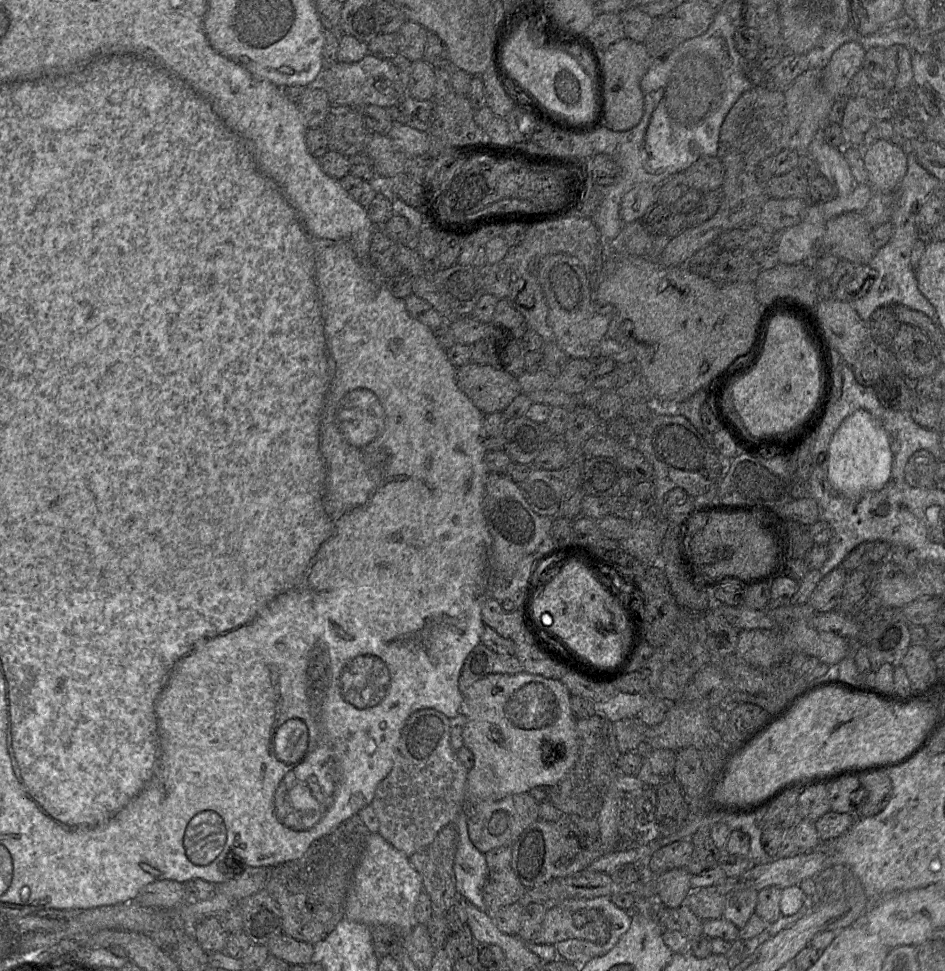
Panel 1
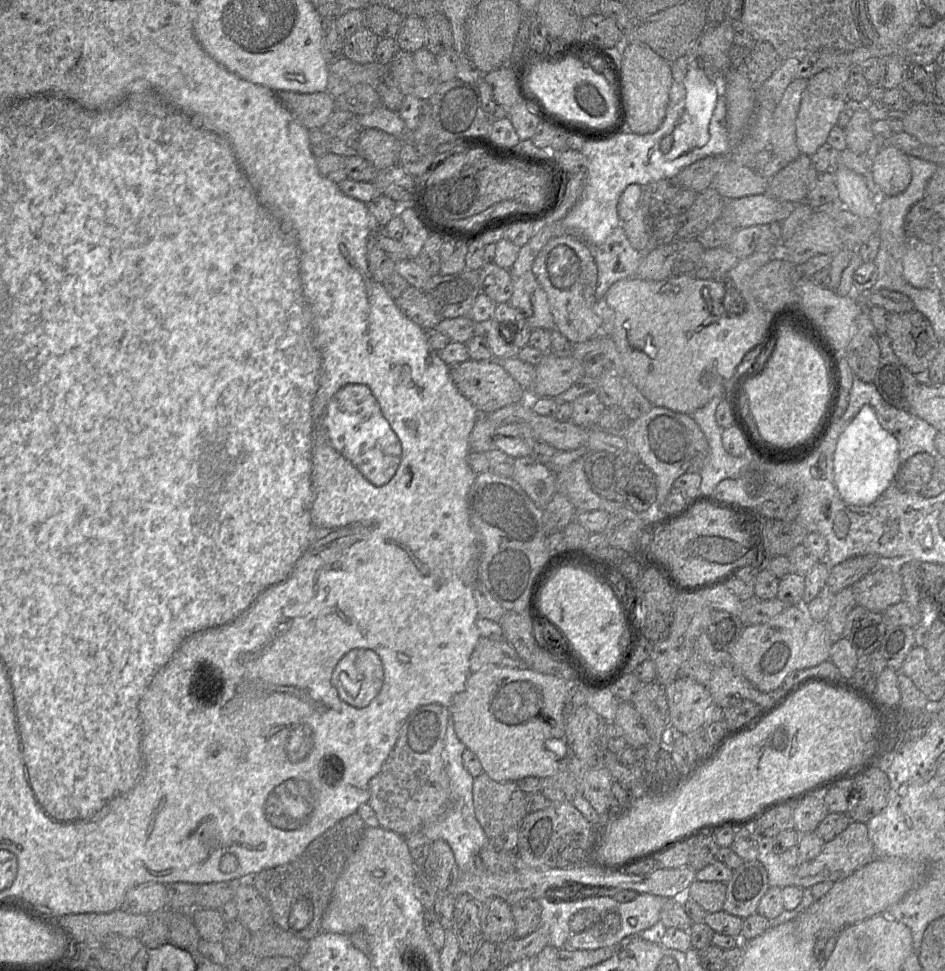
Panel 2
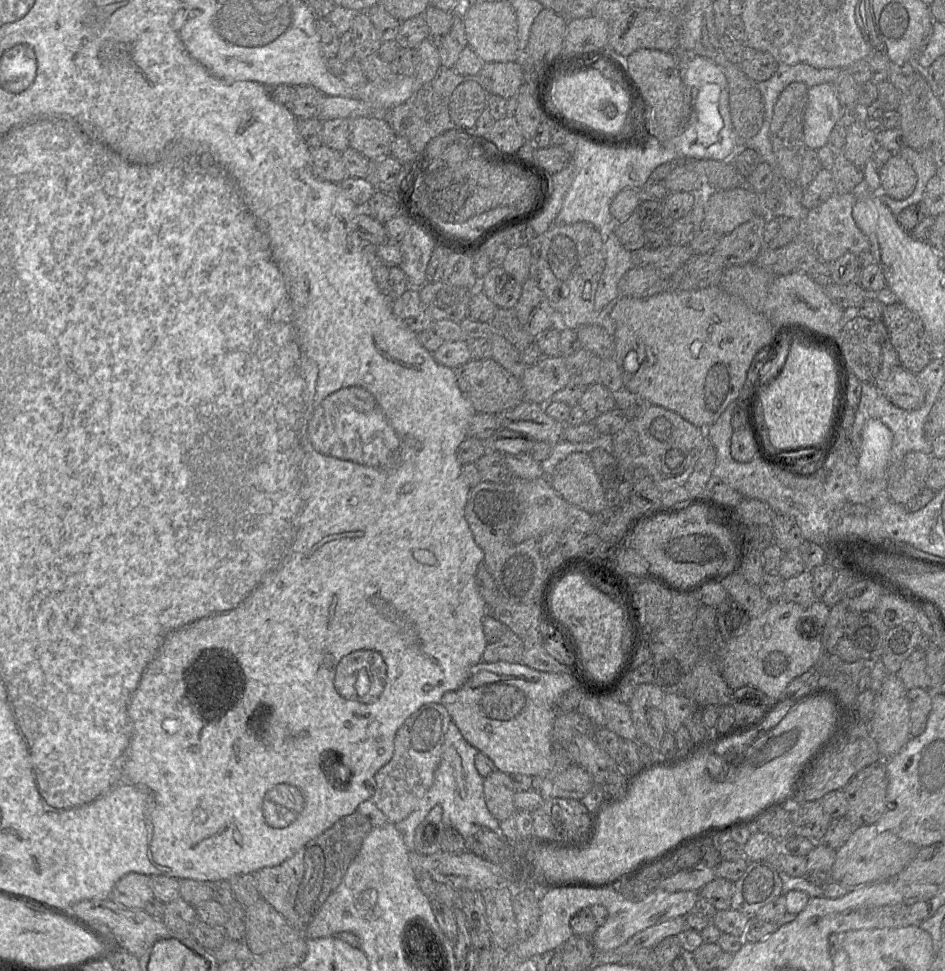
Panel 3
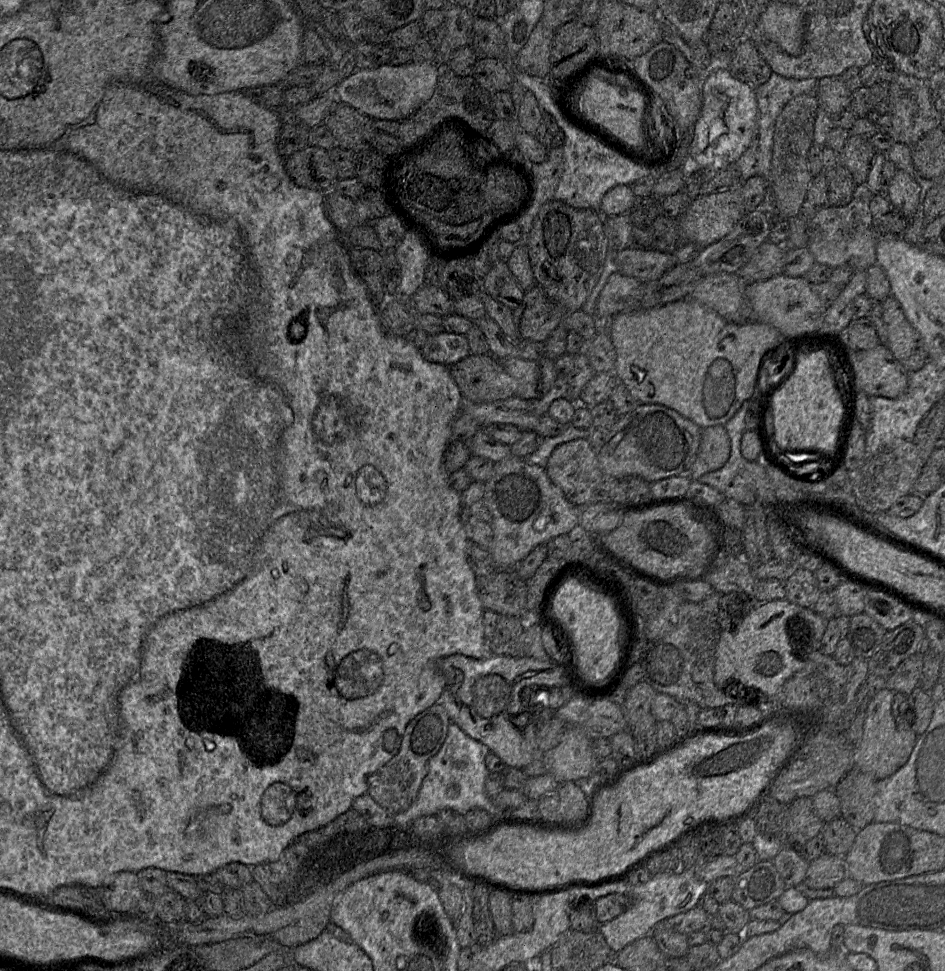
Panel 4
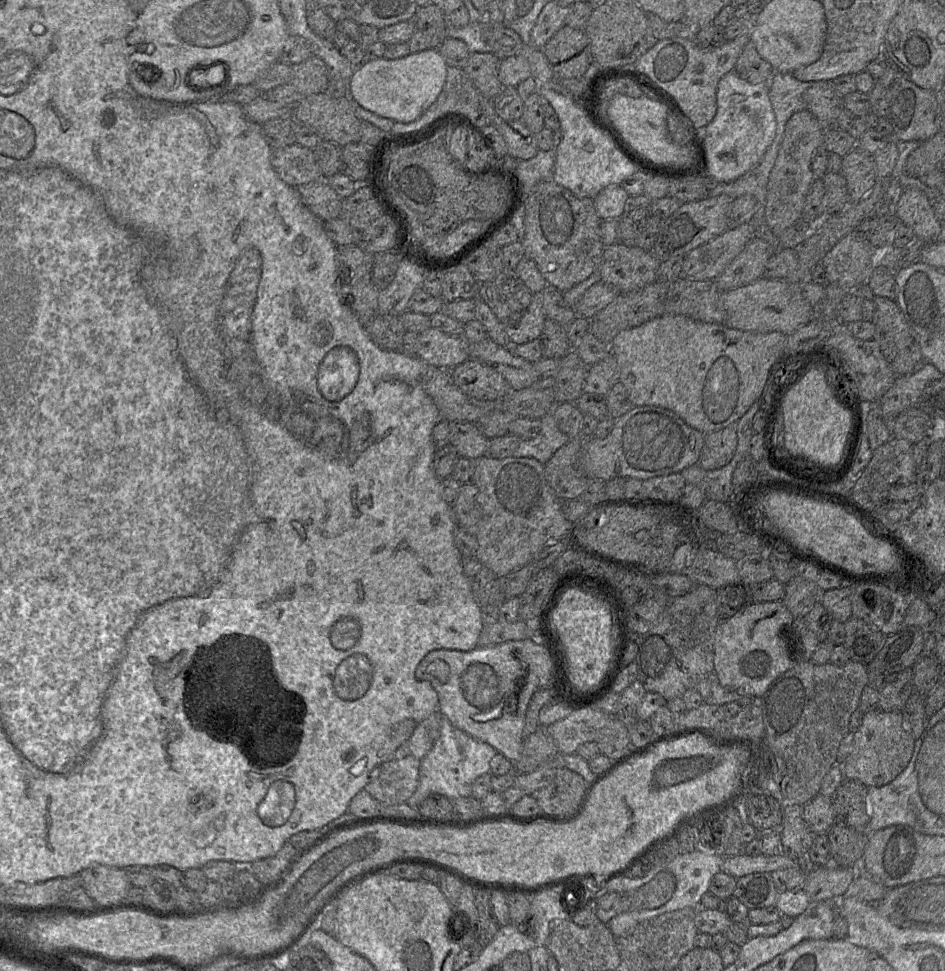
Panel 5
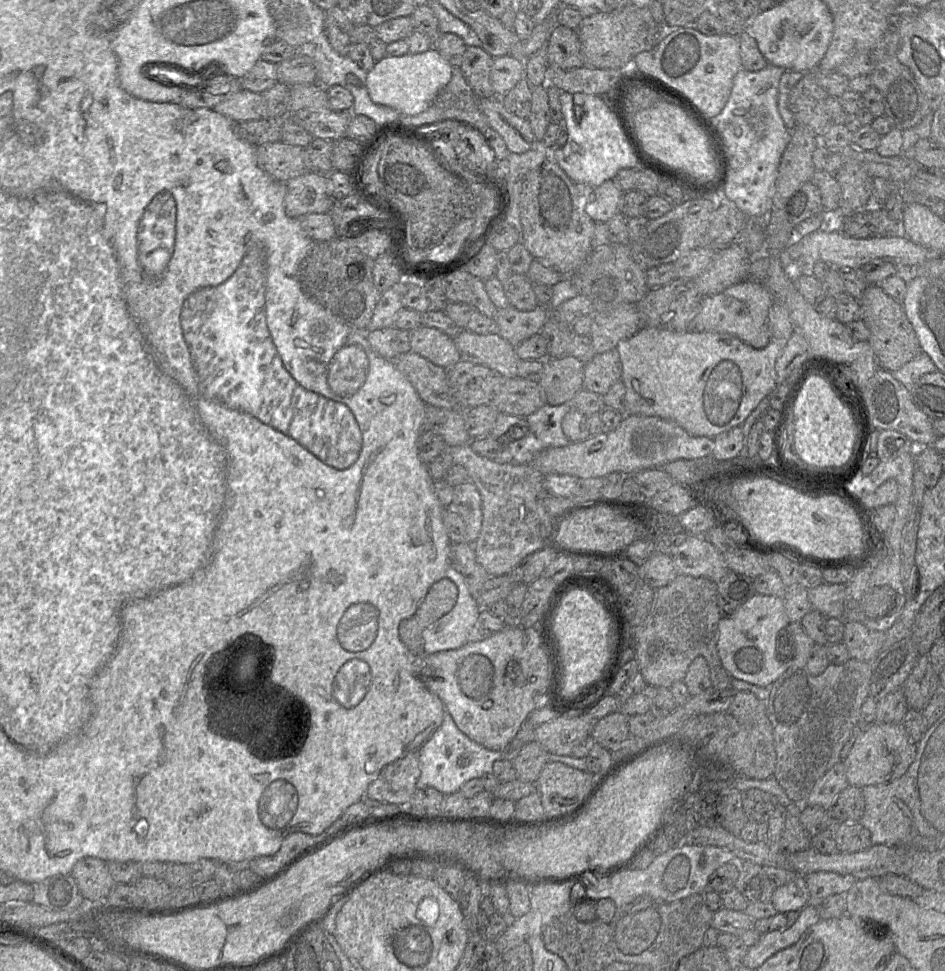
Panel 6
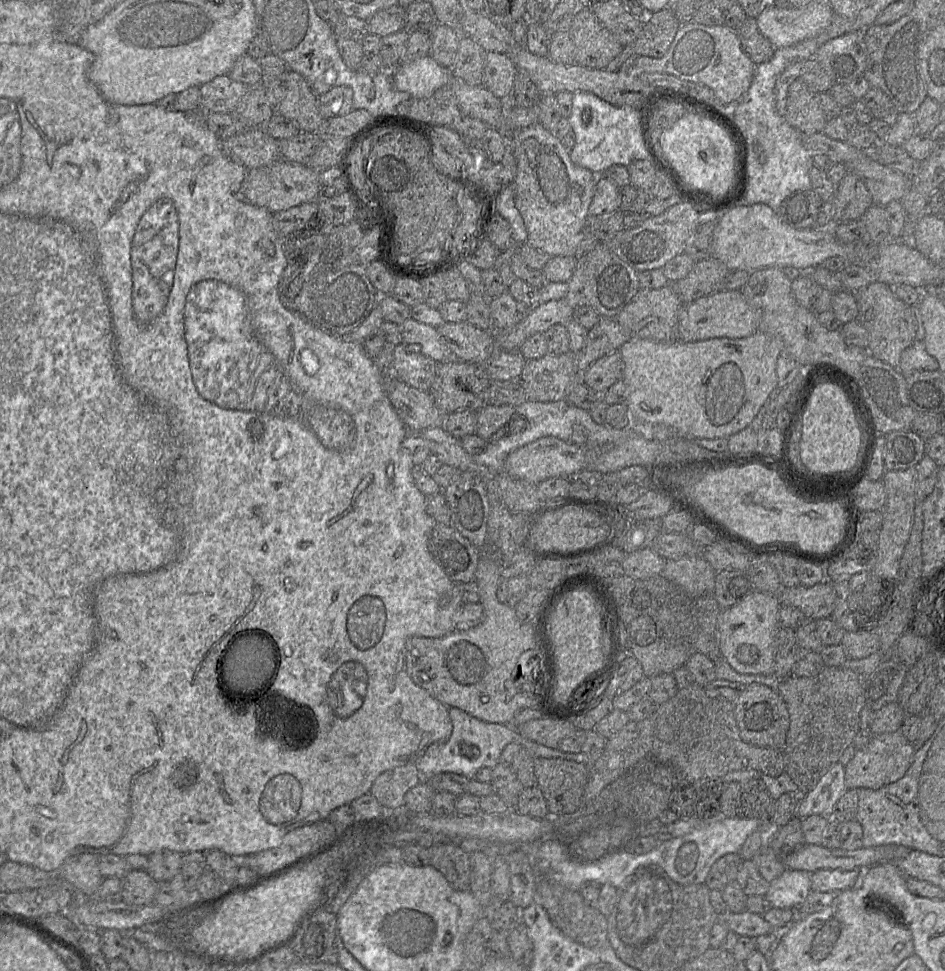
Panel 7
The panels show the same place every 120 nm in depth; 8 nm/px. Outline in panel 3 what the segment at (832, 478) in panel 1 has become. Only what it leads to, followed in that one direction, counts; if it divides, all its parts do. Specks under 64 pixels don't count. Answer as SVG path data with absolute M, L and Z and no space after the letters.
M869 420L862 433L859 469L866 476L883 475L889 464L891 431L879 420Z

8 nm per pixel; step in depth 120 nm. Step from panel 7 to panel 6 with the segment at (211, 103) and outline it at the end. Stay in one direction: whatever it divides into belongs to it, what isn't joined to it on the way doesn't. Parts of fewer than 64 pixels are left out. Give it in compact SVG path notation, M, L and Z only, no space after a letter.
M241 89L212 109L233 122L258 120L263 114L263 97L260 93Z

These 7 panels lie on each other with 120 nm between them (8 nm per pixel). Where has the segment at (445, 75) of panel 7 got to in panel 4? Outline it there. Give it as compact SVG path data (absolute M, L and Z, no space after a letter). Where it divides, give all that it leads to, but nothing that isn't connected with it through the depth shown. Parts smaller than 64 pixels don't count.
M414 62L404 65L377 65L371 69L355 69L334 88L333 95L372 119L402 121L411 116L433 95L437 84L437 63Z

